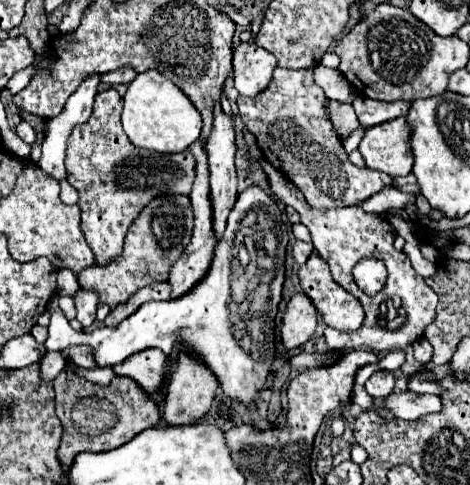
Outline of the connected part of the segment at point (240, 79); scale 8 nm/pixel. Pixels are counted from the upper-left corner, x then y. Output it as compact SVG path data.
M243 42L233 52L235 88L241 96L255 96L269 86L271 74L277 66L275 56L253 42Z

